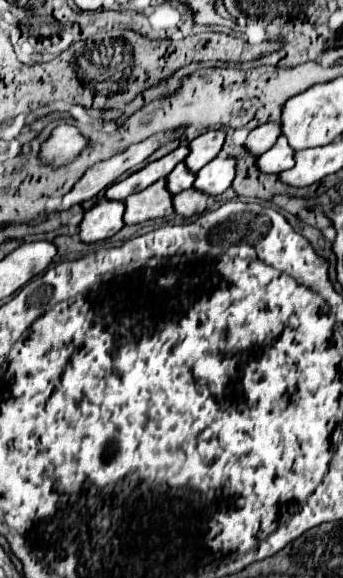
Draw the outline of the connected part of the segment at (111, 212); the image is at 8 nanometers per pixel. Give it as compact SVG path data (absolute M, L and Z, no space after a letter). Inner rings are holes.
M104 200L92 206L82 224L80 224L80 238L82 242L98 242L114 236L124 226L124 202Z

